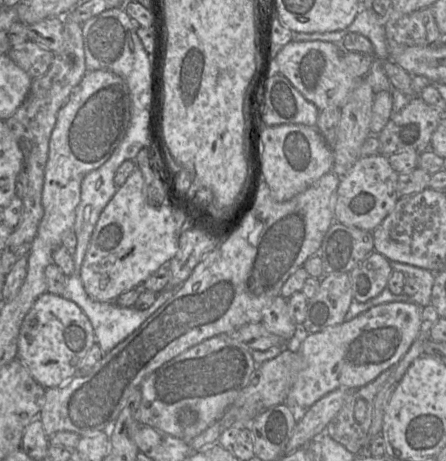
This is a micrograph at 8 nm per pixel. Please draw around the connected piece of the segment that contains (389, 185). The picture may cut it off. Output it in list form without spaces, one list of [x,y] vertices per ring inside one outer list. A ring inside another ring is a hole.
[[[388,156],[360,157],[340,179],[334,208],[335,221],[372,232],[393,210],[399,199],[398,176],[399,174],[391,167]]]

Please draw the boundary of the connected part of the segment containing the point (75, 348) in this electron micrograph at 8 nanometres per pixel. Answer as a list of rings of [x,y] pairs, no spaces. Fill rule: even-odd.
[[[45,292],[24,317],[18,335],[18,355],[29,373],[45,389],[59,387],[82,370],[82,363],[95,344],[92,324],[83,310],[61,295]]]

